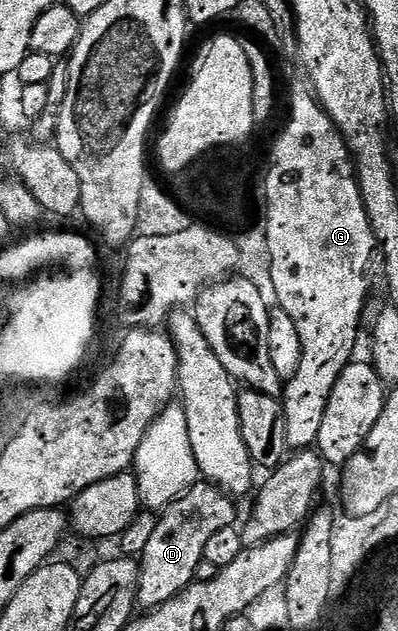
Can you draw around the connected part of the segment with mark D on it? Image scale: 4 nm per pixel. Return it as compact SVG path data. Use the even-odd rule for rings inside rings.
M199 480L161 511L156 532L148 539L148 548L140 555L138 571L138 606L153 608L175 598L185 587L195 581L194 573L201 564L208 540L220 528L235 525L235 499L225 490Z

